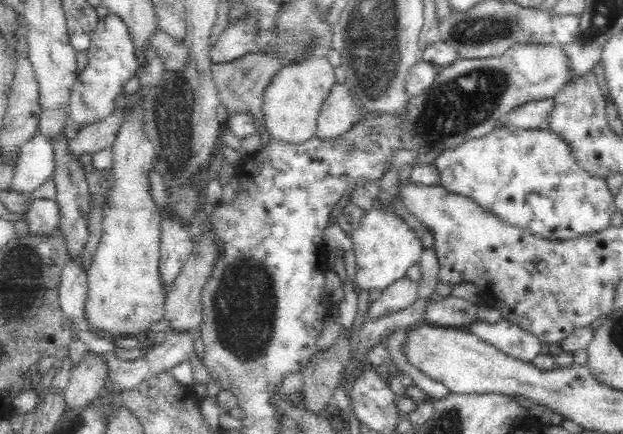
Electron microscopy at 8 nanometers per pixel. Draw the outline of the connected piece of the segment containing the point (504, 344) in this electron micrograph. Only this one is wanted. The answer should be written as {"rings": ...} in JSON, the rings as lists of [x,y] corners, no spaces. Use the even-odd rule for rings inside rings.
{"rings":[[[505,319],[495,323],[475,320],[466,325],[466,331],[494,346],[500,352],[531,363],[540,354],[541,342],[532,334]]]}

